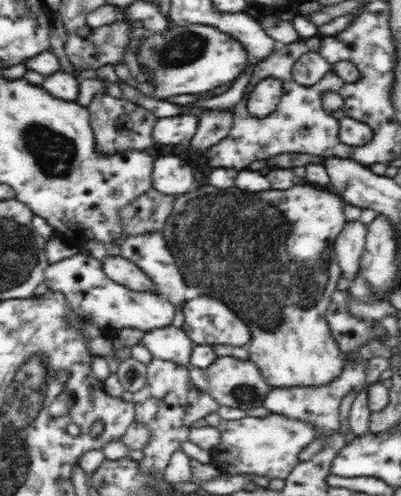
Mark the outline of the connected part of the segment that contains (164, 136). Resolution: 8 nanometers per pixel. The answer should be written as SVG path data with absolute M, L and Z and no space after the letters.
M178 114L171 117L157 118L152 128L154 143L172 145L190 144L197 126L194 114Z

